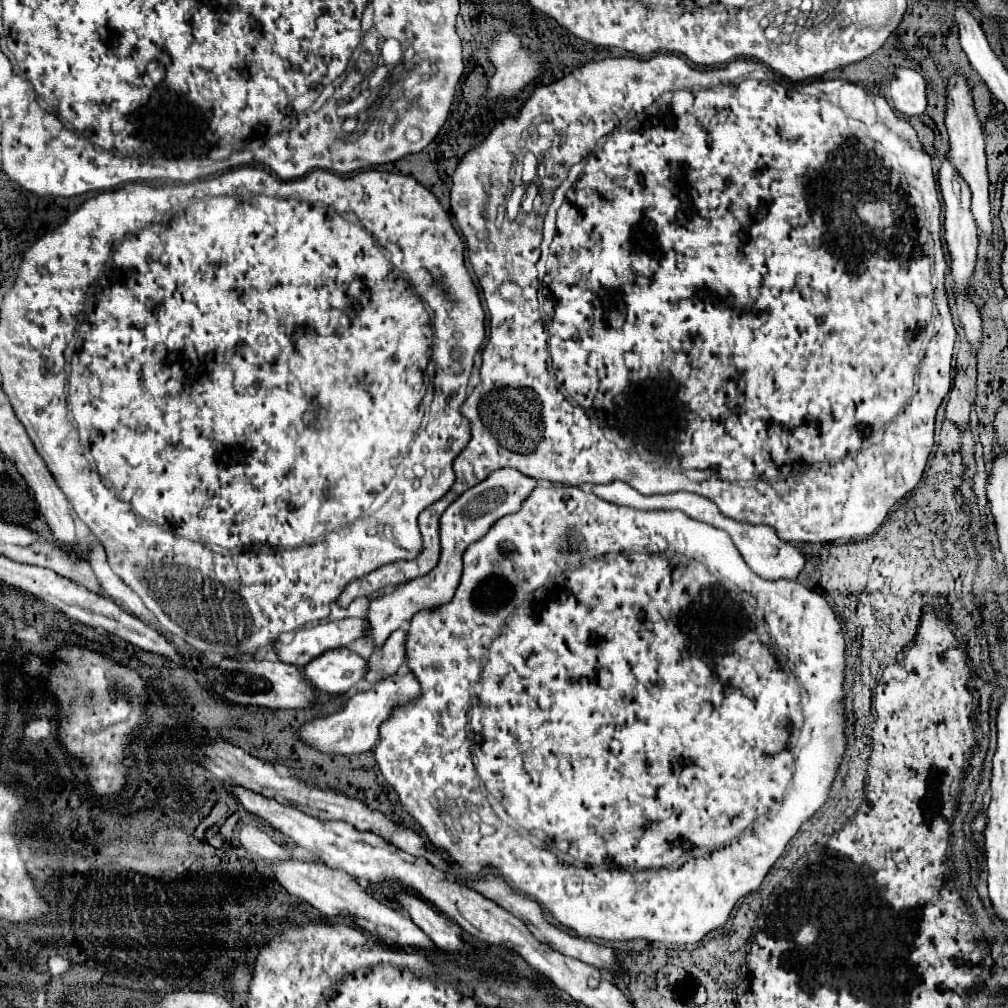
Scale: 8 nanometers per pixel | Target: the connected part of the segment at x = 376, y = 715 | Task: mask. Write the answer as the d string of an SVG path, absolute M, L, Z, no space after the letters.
M397 672L379 680L371 690L357 692L349 698L347 706L327 718L317 718L305 724L299 732L299 738L321 750L321 752L335 752L335 754L359 754L371 750L379 740L379 726L393 714L395 708L409 704L413 698L419 698L419 682L415 682L415 674L411 672Z

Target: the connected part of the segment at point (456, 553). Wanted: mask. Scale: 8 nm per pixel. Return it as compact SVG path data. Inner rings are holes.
M503 468L503 470L489 474L483 482L479 482L477 486L463 492L443 512L443 524L439 528L439 532L441 532L441 558L439 558L439 564L435 566L435 570L431 570L427 576L405 582L403 586L399 586L391 594L371 600L367 620L371 624L371 638L373 638L375 646L381 646L393 630L403 628L419 610L435 608L435 606L449 602L457 590L457 584L459 584L459 578L463 572L463 554L465 554L467 546L477 542L479 538L483 538L487 534L487 530L501 516L519 512L521 504L527 500L527 496L533 492L535 486L537 486L535 478L519 474L519 470L513 470L513 468Z

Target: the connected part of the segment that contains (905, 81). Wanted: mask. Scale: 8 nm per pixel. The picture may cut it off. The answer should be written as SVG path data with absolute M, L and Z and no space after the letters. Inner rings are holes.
M897 68L891 80L893 106L907 116L921 116L925 112L925 80L911 68Z

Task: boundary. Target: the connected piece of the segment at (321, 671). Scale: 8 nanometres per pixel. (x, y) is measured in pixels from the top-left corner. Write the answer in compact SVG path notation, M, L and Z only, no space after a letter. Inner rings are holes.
M337 648L327 650L319 658L309 662L303 674L309 684L313 684L313 688L333 696L343 696L353 692L357 688L357 682L365 680L367 670L367 660L357 652L349 648Z

